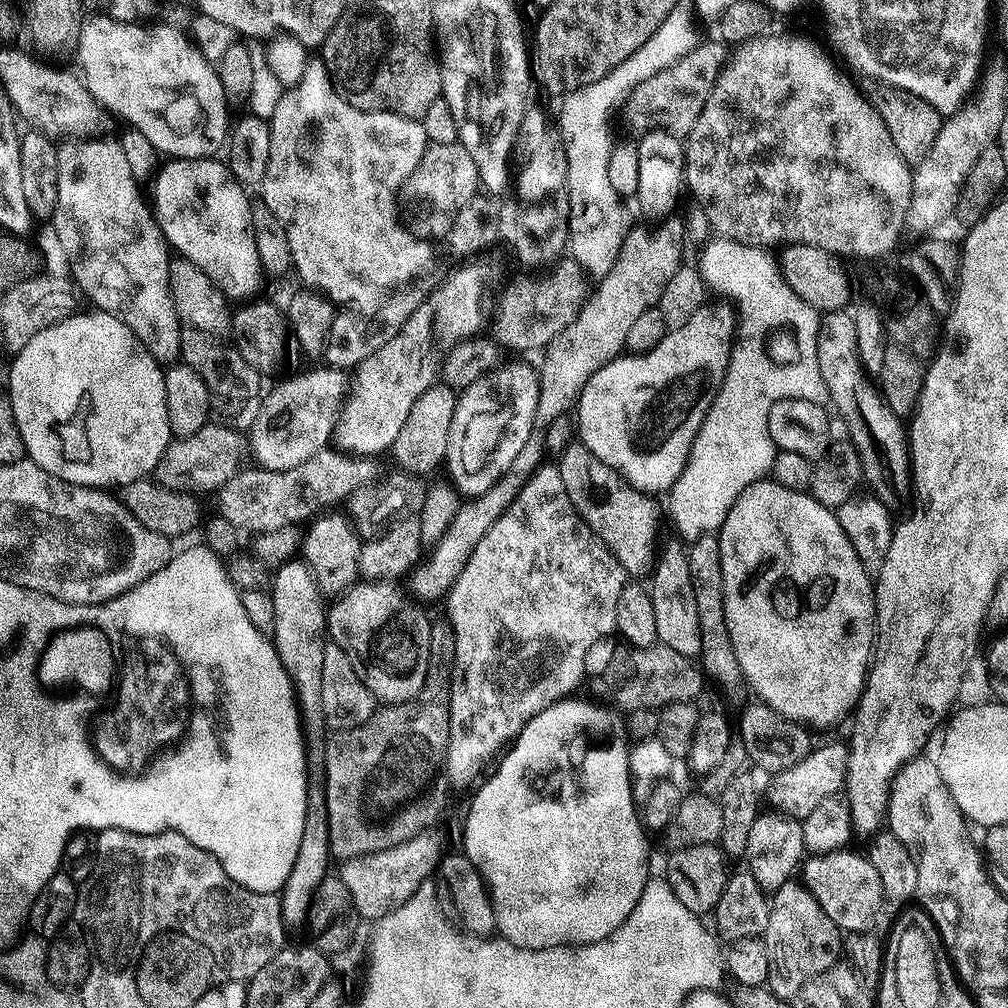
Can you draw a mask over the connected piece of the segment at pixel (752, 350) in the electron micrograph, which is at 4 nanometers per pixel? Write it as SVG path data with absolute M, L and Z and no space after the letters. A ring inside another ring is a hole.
M712 239L716 240L705 246L698 267L704 276L705 285L711 291L713 288L716 294L731 298L738 305L739 324L726 378L694 438L682 474L666 496L668 508L672 511L672 520L680 531L677 532L679 539L685 542L696 540L699 536L719 533L730 506L734 506L738 494L742 494L744 485L765 479L765 469L763 472L762 469L756 468L756 444L768 440L768 415L774 402L798 398L827 405L830 400L826 382L822 382L822 370L818 370L816 339L820 329L820 316L816 309L802 302L802 298L798 298L798 294L790 290L790 286L784 282L777 261L773 257L771 260L764 253L767 251L763 247L743 244L737 240Z

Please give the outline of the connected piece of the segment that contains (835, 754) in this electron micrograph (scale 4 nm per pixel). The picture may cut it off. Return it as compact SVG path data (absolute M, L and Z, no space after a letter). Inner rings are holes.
M824 744L813 747L811 752L794 766L775 773L771 777L767 799L772 800L771 807L775 811L783 812L786 816L793 816L802 821L806 814L810 814L825 798L839 796L845 791L844 783L848 777L848 744Z

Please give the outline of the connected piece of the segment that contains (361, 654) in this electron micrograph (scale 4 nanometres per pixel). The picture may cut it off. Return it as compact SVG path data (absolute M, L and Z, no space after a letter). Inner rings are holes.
M364 580L345 589L331 601L328 613L328 634L331 643L337 644L350 658L350 666L354 666L354 674L362 678L366 690L376 695L377 701L384 704L406 702L422 690L422 682L426 682L426 662L433 621L419 608L421 605L407 591L400 589L399 583L391 580Z

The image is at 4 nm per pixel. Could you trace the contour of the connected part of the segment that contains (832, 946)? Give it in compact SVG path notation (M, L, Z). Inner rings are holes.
M800 882L784 884L778 891L771 893L770 922L766 926L762 937L766 946L766 958L770 958L770 970L768 971L768 991L780 1000L791 1001L810 982L810 978L818 978L827 968L832 968L842 956L842 933L826 914L815 898L808 893L808 889Z

